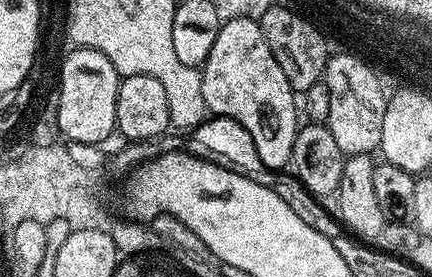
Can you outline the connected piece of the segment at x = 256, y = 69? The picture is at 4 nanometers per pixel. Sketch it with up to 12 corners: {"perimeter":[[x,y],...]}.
{"perimeter":[[255,19],[223,21],[201,67],[207,111],[248,128],[276,56]]}

